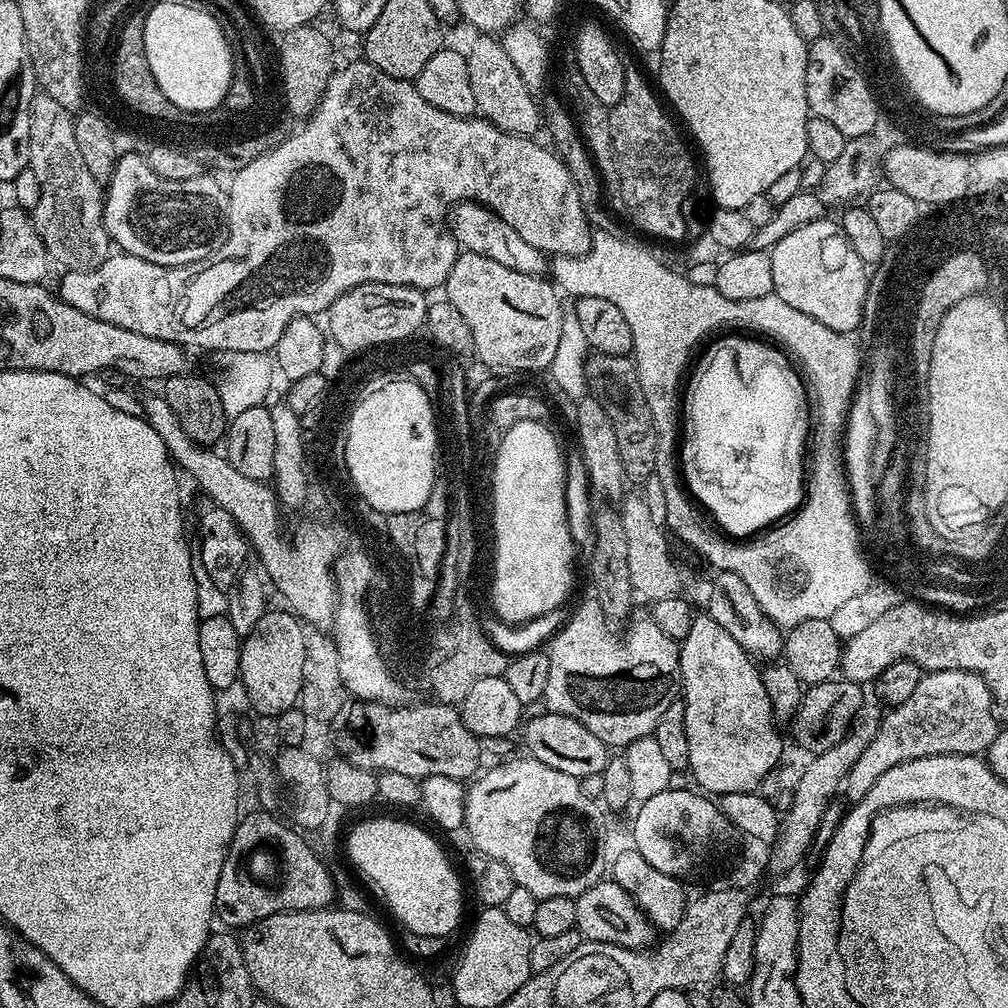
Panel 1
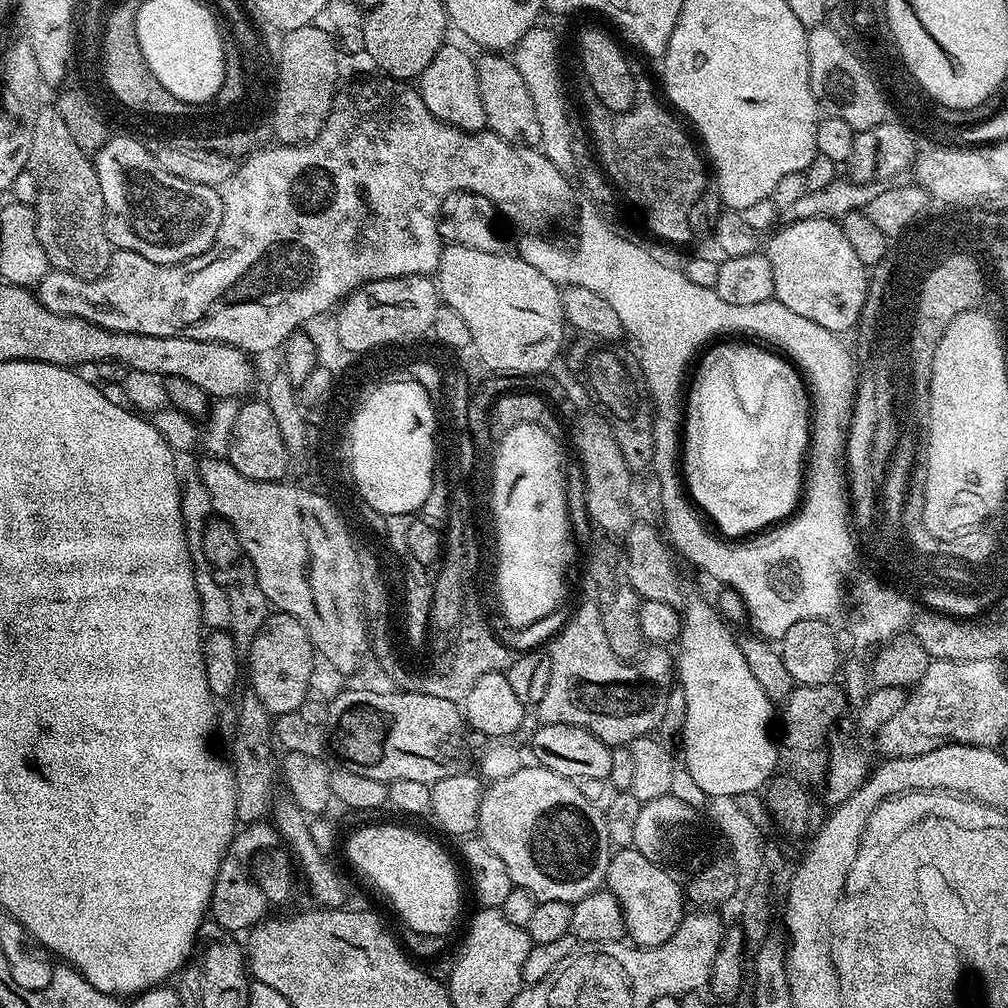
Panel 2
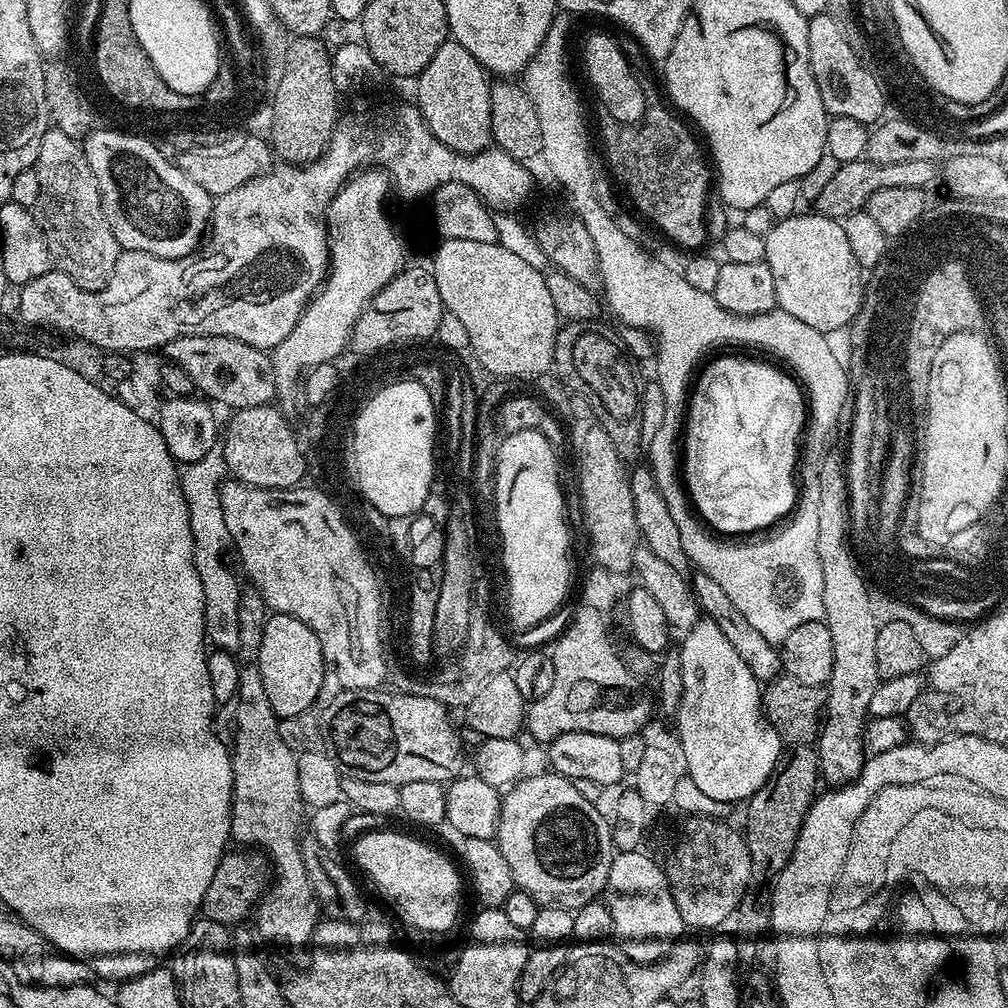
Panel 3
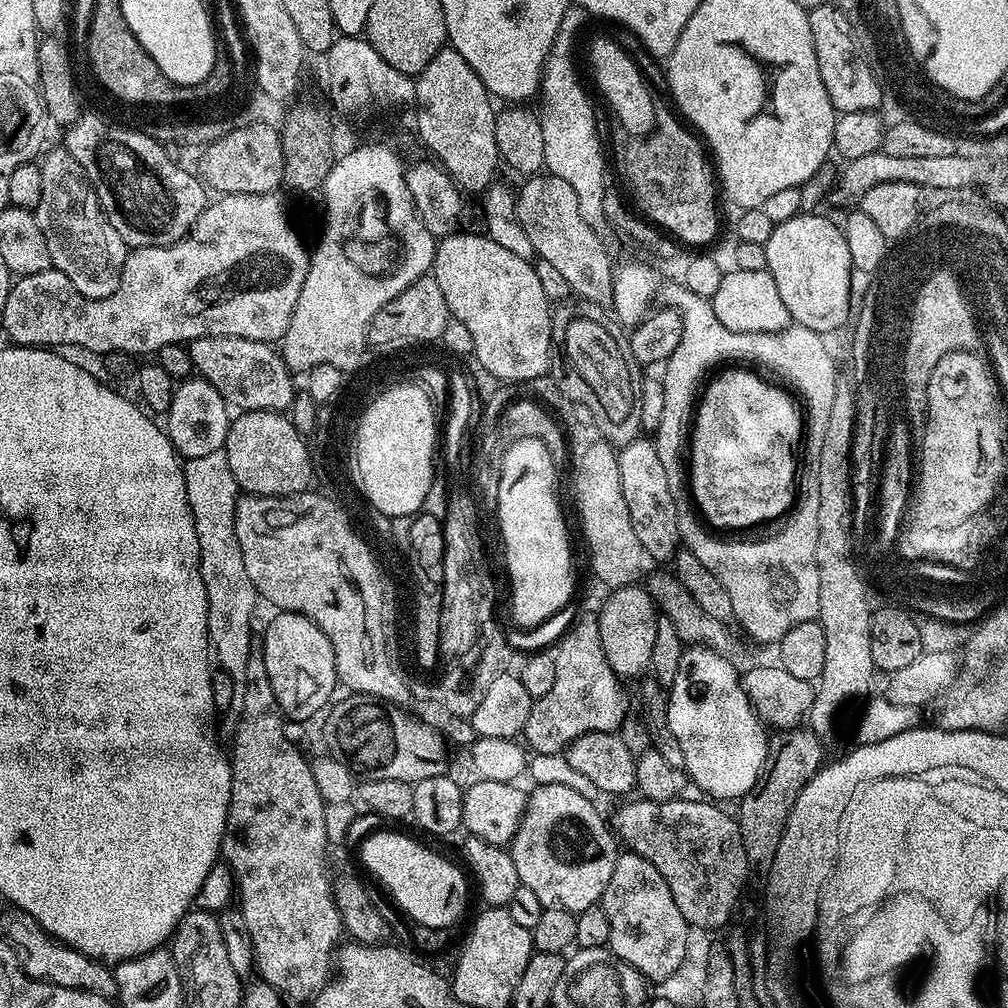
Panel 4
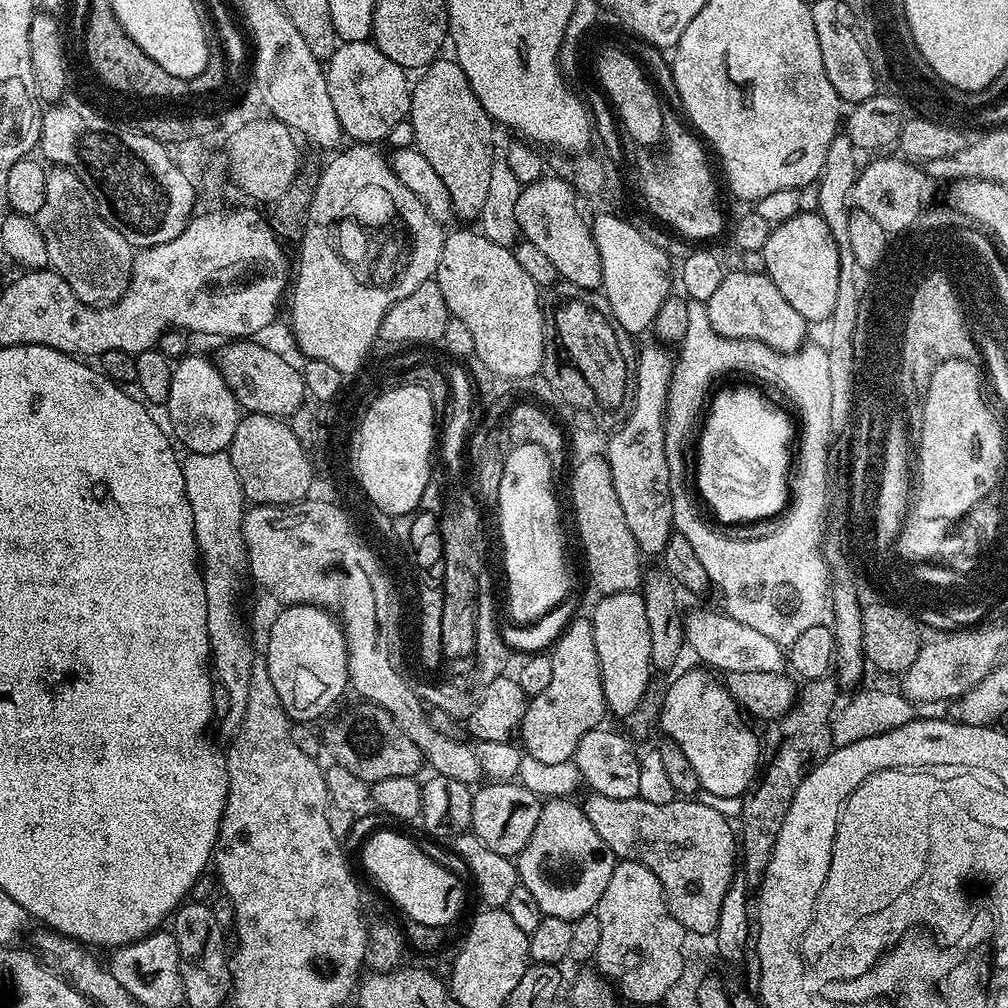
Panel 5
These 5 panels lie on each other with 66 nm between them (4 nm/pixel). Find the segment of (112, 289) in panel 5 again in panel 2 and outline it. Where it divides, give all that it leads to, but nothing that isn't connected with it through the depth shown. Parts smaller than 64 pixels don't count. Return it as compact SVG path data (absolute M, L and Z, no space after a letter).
M55 106L41 107L37 111L34 138L27 152L27 167L38 182L38 198L34 205L38 240L46 252L49 265L57 272L69 272L83 280L97 280L107 270L114 249L104 225L104 199L102 186L98 186L95 163L90 159L89 153L78 148L65 119Z

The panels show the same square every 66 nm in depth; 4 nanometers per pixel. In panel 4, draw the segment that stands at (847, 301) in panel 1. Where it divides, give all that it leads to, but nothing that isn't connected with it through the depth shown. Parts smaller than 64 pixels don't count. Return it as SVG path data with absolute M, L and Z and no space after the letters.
M801 214L775 225L765 244L768 273L778 286L778 295L786 302L789 317L795 323L821 334L829 334L849 319L854 269L846 247L843 227L819 214Z

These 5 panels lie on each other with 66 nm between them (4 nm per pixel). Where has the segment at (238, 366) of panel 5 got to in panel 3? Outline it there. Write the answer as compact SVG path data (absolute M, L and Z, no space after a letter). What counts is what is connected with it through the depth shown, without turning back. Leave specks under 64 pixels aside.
M183 336L164 345L162 352L168 355L167 363L176 364L190 374L195 391L201 397L217 405L225 404L228 410L272 404L276 400L272 358L263 348L225 336Z

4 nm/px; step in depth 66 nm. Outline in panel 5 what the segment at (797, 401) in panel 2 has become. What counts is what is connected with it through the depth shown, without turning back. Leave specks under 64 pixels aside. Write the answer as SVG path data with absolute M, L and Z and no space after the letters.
M759 387L756 388L724 388L721 390L720 393L713 395L710 400L710 407L707 409L706 415L703 417L702 425L704 424L704 429L700 432L700 453L696 456L696 484L694 480L694 488L696 491L696 488L698 491L700 491L700 496L702 499L705 500L706 503L708 503L708 508L710 511L713 512L714 515L717 516L718 519L721 520L724 524L748 524L751 522L751 520L768 520L771 518L771 516L779 517L781 513L785 511L786 505L789 503L790 500L790 452L788 456L788 443L793 443L794 440L794 428L792 432L792 420L790 417L787 416L786 413L783 412L780 408L775 408L774 405L771 404L770 401L767 400L766 397L763 396L762 393L759 392L761 389Z

